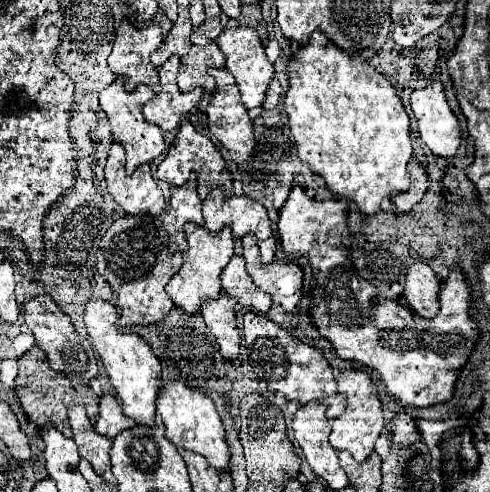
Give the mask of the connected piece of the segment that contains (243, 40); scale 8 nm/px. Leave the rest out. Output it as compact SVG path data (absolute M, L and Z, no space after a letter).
M234 27L234 29L226 29L220 33L218 37L218 47L222 49L222 53L226 55L226 69L234 75L238 87L240 87L240 95L242 95L242 103L252 109L252 107L262 107L266 101L266 91L268 85L274 77L274 65L266 59L264 53L264 45L260 43L260 37L254 29L250 27Z

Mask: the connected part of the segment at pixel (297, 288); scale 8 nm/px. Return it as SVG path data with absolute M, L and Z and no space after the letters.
M252 235L242 237L242 247L242 257L246 259L246 269L252 281L268 293L274 303L290 313L302 295L302 269L292 261L272 261L262 265L256 239Z

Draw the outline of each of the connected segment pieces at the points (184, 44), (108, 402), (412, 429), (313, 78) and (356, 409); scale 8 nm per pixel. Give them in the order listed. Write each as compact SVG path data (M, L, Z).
M180 7L180 17L174 23L174 27L170 29L168 37L164 39L162 47L158 51L152 53L150 63L160 69L172 55L184 57L190 51L190 33L192 33L192 23L188 19L188 9Z
M112 395L100 397L100 415L98 415L98 421L94 427L96 433L100 433L108 439L114 439L118 433L122 433L124 429L128 429L132 425L136 425L136 423L120 413L120 403Z
M398 413L392 421L392 441L398 445L410 445L416 443L418 437L418 429L416 429L416 421L406 415L406 413Z
M312 33L310 43L300 47L298 53L290 59L288 77L290 89L284 99L284 109L290 119L290 131L296 139L298 157L326 181L326 187L336 197L354 201L362 215L372 217L380 211L380 203L384 199L392 199L410 187L410 119L396 89L370 63L352 61L322 33Z
M344 371L336 377L338 393L346 395L346 411L332 421L330 445L336 451L348 451L356 461L366 461L370 453L374 453L374 443L382 429L382 403L378 399L378 391L368 373L362 371Z

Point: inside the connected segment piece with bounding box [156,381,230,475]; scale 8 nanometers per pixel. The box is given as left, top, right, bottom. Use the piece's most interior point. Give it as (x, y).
(191, 420)

